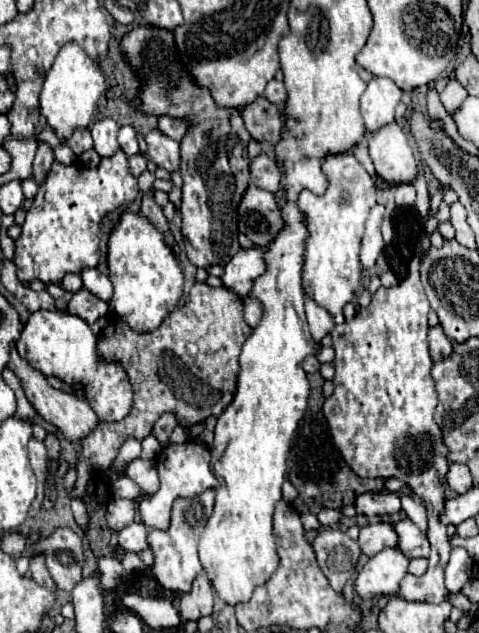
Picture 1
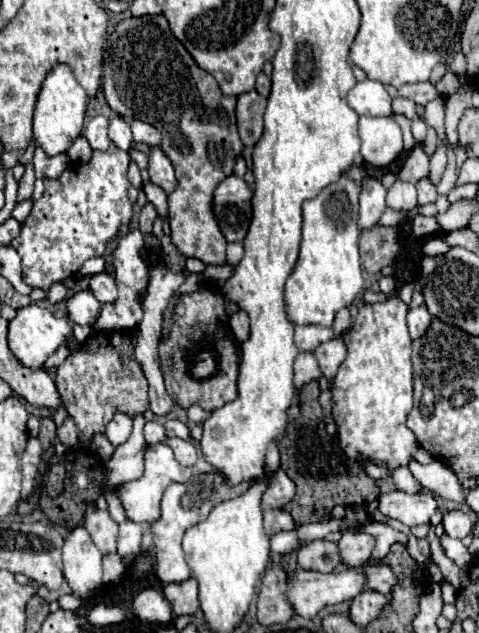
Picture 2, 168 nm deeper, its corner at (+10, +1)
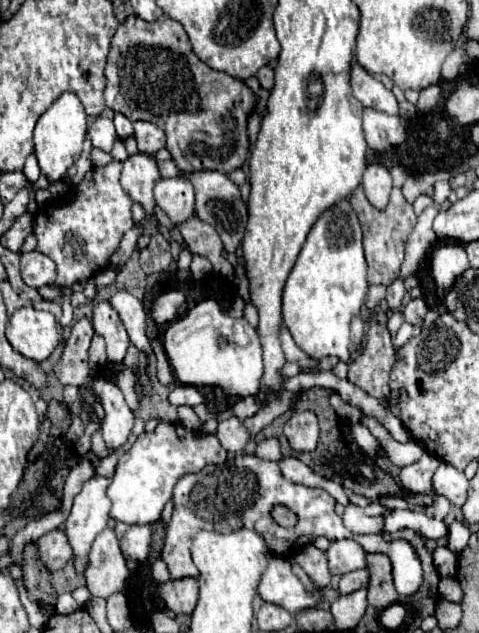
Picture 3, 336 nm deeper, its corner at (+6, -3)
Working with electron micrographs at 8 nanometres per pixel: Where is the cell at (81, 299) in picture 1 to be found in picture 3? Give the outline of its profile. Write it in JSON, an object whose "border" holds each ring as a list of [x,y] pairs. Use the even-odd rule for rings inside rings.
{"border":[[[96,302],[92,308],[92,314],[90,314],[90,322],[94,326],[94,332],[106,340],[108,360],[122,362],[126,348],[130,344],[130,338],[124,330],[120,316],[110,306],[110,302]]]}

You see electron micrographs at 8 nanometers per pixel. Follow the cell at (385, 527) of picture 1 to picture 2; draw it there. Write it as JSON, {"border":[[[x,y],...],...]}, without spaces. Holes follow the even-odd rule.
{"border":[[[344,532],[338,542],[338,548],[340,548],[340,560],[346,566],[360,566],[370,560],[370,554],[374,548],[374,538],[368,534],[362,534],[362,532],[354,532],[354,534]]]}

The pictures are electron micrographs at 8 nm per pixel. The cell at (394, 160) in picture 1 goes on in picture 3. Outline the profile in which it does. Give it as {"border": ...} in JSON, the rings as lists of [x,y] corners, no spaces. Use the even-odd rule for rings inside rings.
{"border":[[[364,108],[364,138],[370,150],[388,152],[406,140],[406,130],[398,116],[388,116],[372,108]]]}

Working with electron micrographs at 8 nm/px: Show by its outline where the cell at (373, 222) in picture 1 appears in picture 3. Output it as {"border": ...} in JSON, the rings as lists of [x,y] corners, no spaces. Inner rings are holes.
{"border":[[[370,164],[364,170],[362,188],[366,192],[368,202],[376,210],[384,210],[388,206],[388,198],[390,198],[390,190],[392,190],[392,178],[390,178],[390,174],[388,174],[388,170],[384,166]]]}

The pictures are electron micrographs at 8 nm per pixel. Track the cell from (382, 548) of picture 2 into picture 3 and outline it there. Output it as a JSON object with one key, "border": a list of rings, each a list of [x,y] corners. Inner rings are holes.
{"border":[[[230,456],[220,466],[206,466],[196,474],[184,474],[174,486],[174,514],[166,528],[166,540],[162,548],[162,560],[166,562],[170,576],[178,578],[198,578],[198,570],[190,558],[190,542],[192,536],[200,530],[216,530],[230,532],[236,528],[250,528],[262,534],[268,540],[270,550],[276,556],[282,556],[290,550],[302,548],[304,544],[314,542],[318,536],[326,536],[330,540],[350,538],[364,546],[368,554],[388,552],[388,544],[382,534],[354,534],[344,524],[342,518],[334,512],[336,500],[322,488],[308,488],[302,484],[294,484],[286,480],[276,462],[266,462],[258,456]],[[274,504],[282,504],[298,514],[298,524],[294,528],[278,526],[270,510]]]}

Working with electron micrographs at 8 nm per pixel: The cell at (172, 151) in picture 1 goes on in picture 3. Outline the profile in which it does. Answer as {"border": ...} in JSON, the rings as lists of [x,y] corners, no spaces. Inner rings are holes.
{"border":[[[182,176],[160,178],[154,186],[154,198],[172,224],[180,224],[188,220],[188,216],[194,216],[194,186]]]}

